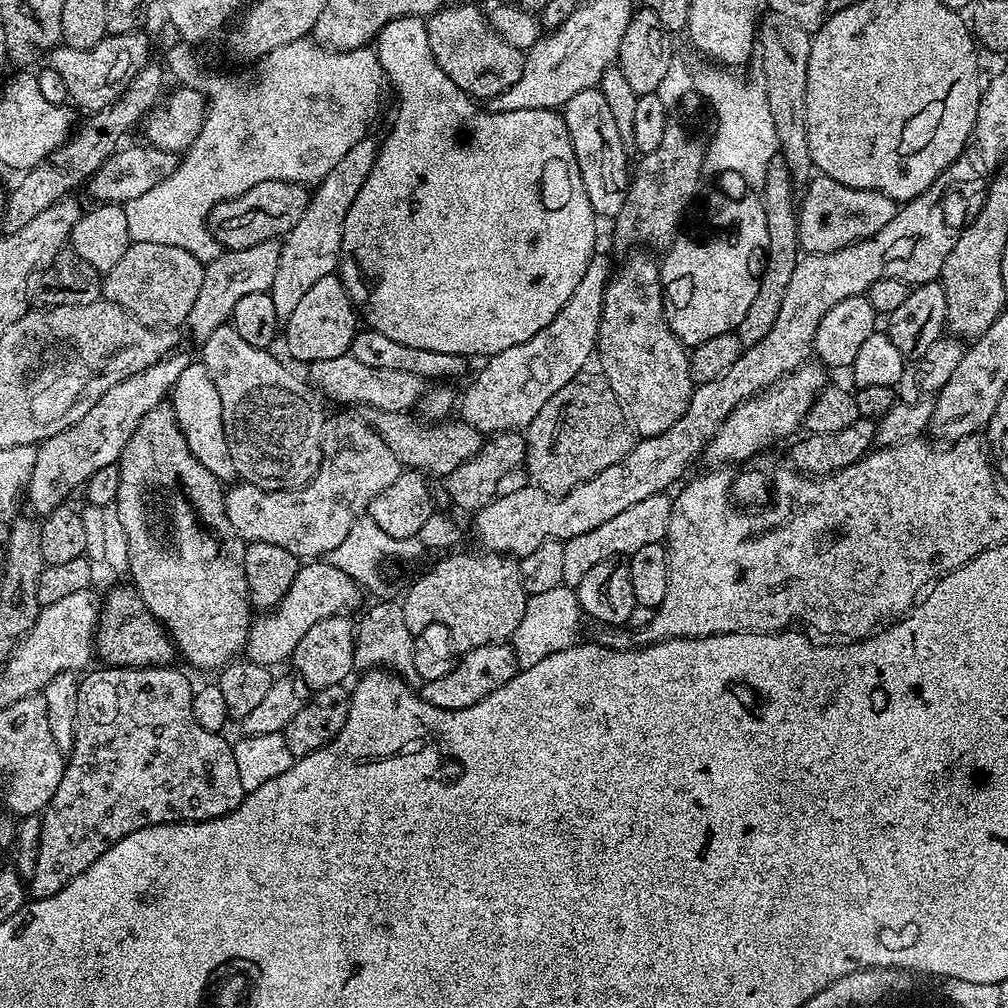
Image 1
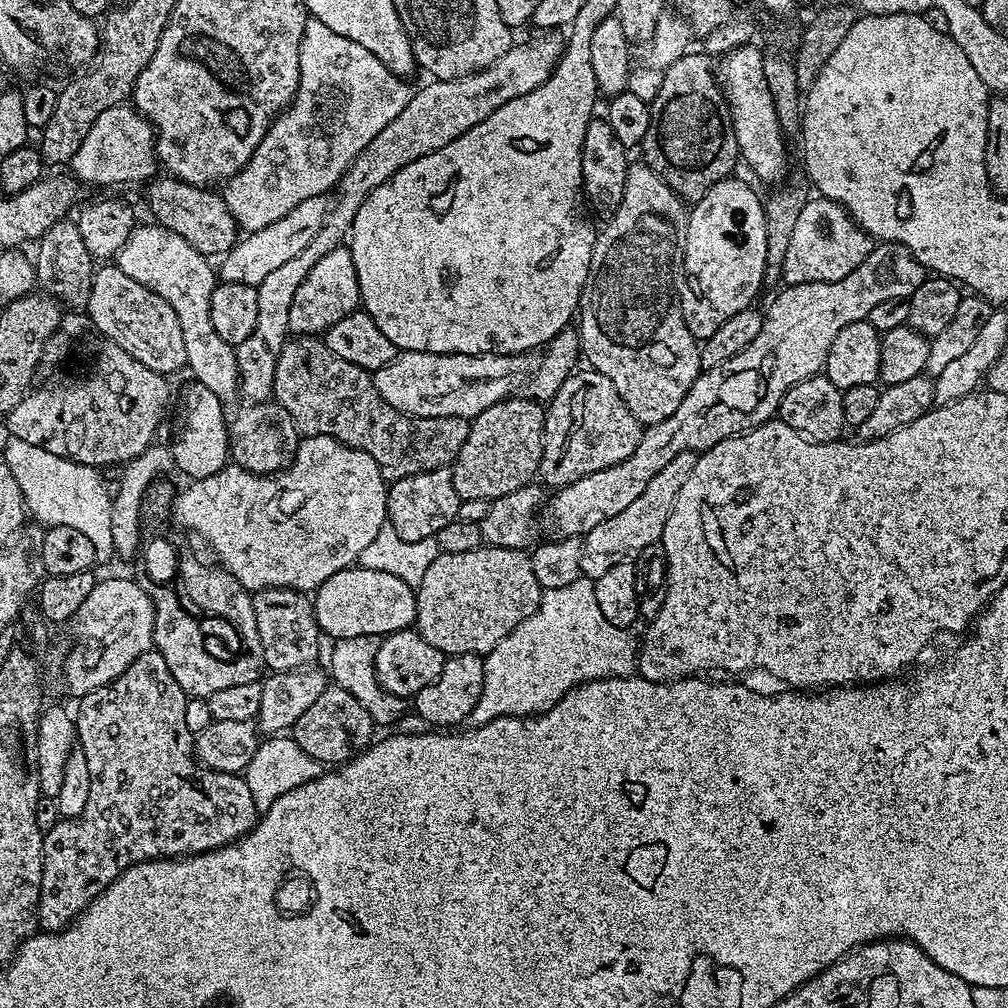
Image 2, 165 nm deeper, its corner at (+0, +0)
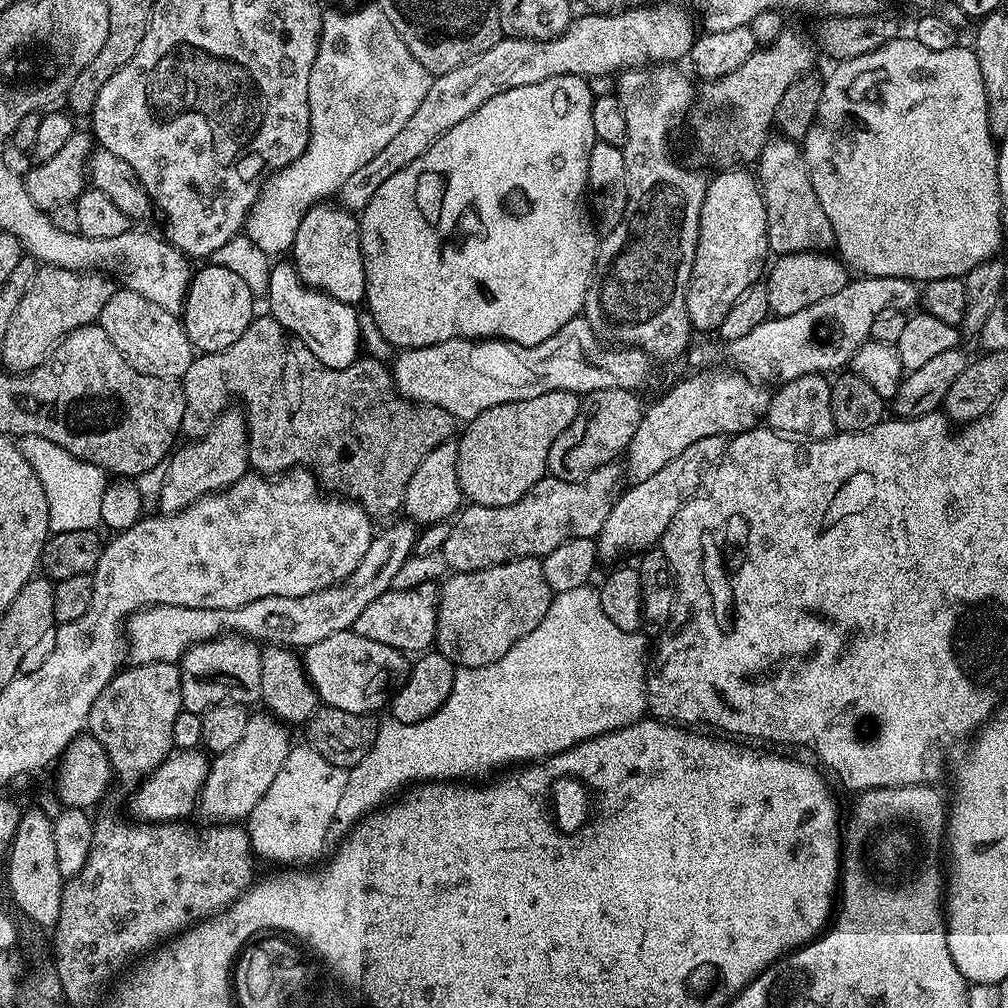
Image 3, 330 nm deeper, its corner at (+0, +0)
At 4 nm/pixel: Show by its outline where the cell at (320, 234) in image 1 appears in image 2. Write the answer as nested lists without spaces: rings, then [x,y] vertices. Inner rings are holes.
[[[548,34],[545,40],[536,40],[533,44],[520,44],[508,49],[498,62],[486,66],[481,72],[474,72],[470,76],[463,76],[457,80],[433,79],[432,84],[425,88],[416,88],[410,102],[406,102],[406,110],[390,122],[390,126],[382,129],[382,134],[354,158],[351,166],[344,171],[340,178],[338,191],[334,196],[334,206],[329,207],[328,216],[324,219],[324,228],[318,230],[314,242],[298,254],[290,262],[278,266],[267,278],[262,278],[260,284],[255,285],[258,294],[258,322],[254,322],[254,330],[250,330],[250,338],[246,342],[235,345],[236,370],[240,375],[238,392],[248,402],[268,402],[273,399],[274,370],[278,370],[278,354],[282,352],[284,341],[289,339],[288,323],[290,322],[290,302],[294,302],[294,294],[298,286],[302,286],[302,278],[310,274],[314,262],[328,254],[330,250],[341,247],[349,239],[354,214],[362,202],[382,182],[386,182],[402,166],[410,166],[418,158],[426,154],[434,154],[434,150],[442,150],[451,140],[457,140],[466,130],[478,126],[494,110],[506,106],[514,98],[522,94],[530,94],[538,86],[546,82],[556,71],[562,57],[562,40],[559,35]]]

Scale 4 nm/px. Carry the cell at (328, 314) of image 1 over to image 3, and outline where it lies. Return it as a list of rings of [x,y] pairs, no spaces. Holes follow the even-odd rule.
[[[321,202],[309,209],[297,228],[297,236],[290,249],[290,260],[308,287],[353,306],[364,300],[366,270],[360,241],[360,222],[339,203]]]

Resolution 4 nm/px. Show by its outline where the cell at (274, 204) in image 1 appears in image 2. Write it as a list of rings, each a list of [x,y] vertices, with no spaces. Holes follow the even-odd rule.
[[[175,178],[160,179],[153,179],[147,185],[151,219],[160,227],[178,234],[178,238],[186,238],[186,242],[190,242],[190,246],[203,256],[220,258],[229,252],[238,239],[238,220],[223,195],[208,186],[188,184]]]

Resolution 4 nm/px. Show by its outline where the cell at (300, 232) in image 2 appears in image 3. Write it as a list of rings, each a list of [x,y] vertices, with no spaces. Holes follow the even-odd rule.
[[[662,4],[658,8],[628,8],[625,12],[613,11],[611,14],[577,15],[558,38],[549,40],[518,40],[502,38],[490,50],[466,61],[449,72],[435,77],[426,90],[426,98],[422,98],[418,110],[414,110],[410,122],[394,134],[390,146],[370,158],[366,166],[350,174],[340,188],[338,200],[343,207],[353,214],[363,212],[374,198],[375,192],[384,185],[391,176],[398,174],[414,158],[422,158],[446,130],[454,130],[462,118],[470,118],[478,106],[490,102],[498,94],[506,90],[514,90],[518,86],[534,86],[538,82],[546,82],[546,78],[555,76],[608,76],[619,74],[626,68],[642,68],[650,64],[671,64],[687,57],[695,42],[698,32],[692,29],[692,20],[674,4]]]

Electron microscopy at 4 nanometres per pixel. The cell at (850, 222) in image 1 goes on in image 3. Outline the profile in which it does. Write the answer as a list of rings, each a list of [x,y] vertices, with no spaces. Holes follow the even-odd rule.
[[[799,252],[773,261],[767,269],[764,284],[768,310],[772,316],[798,314],[798,310],[806,310],[806,306],[814,306],[814,302],[822,302],[822,298],[838,294],[838,290],[842,290],[842,286],[846,286],[850,279],[850,272],[844,261],[828,252]]]

